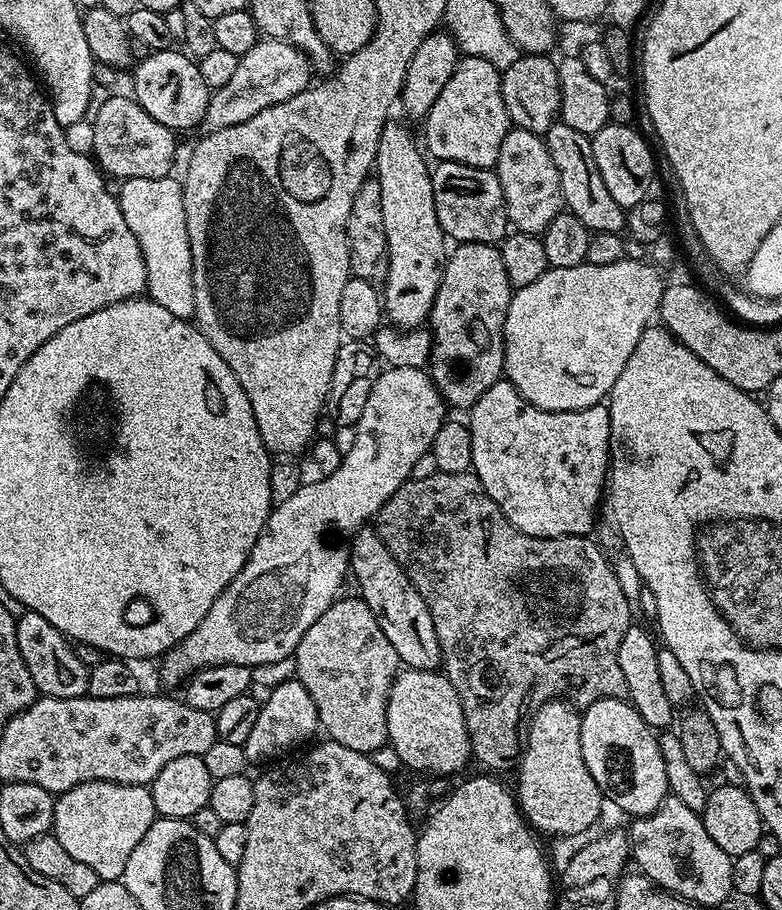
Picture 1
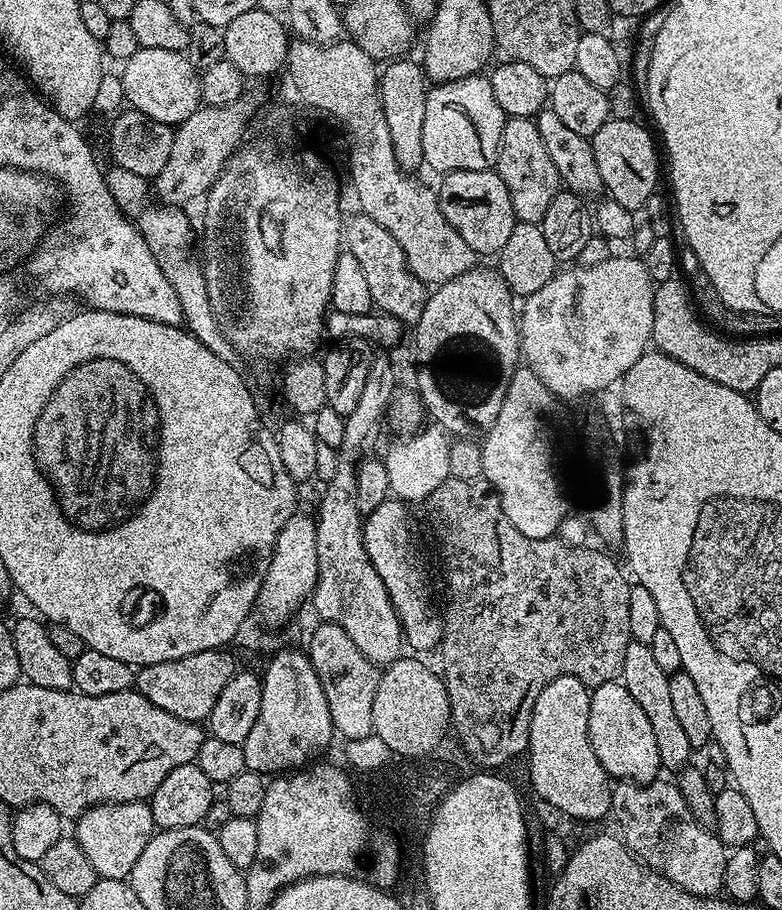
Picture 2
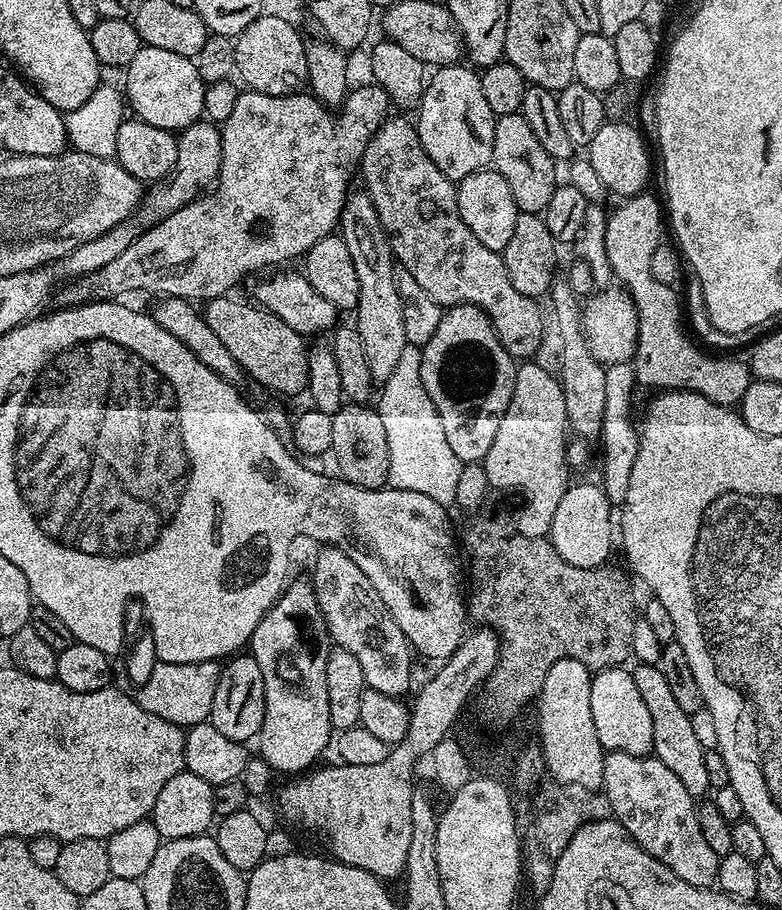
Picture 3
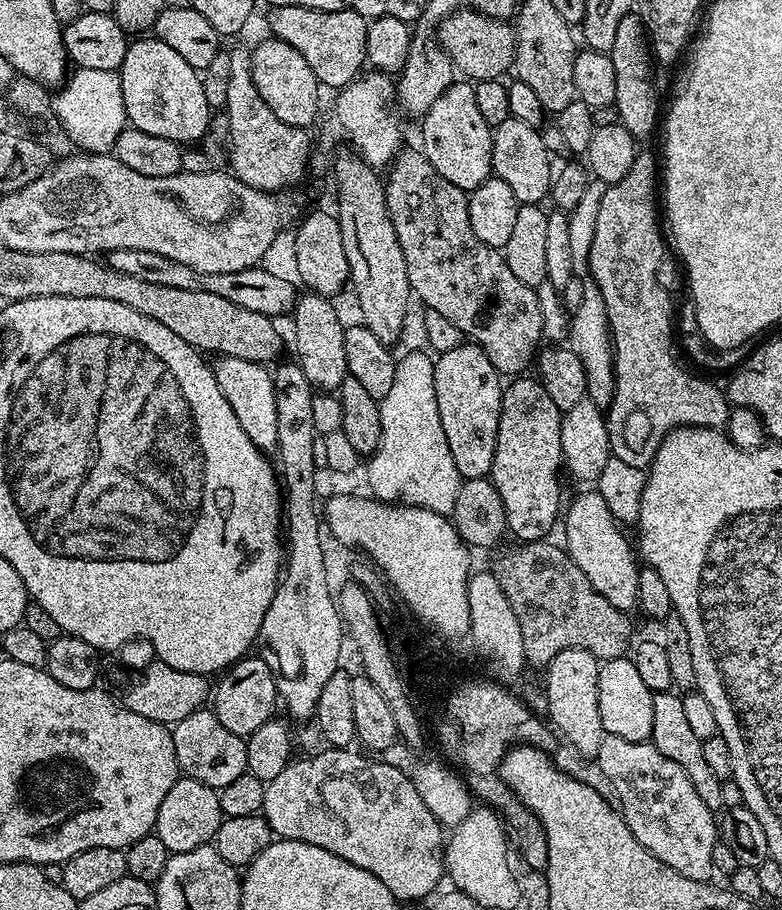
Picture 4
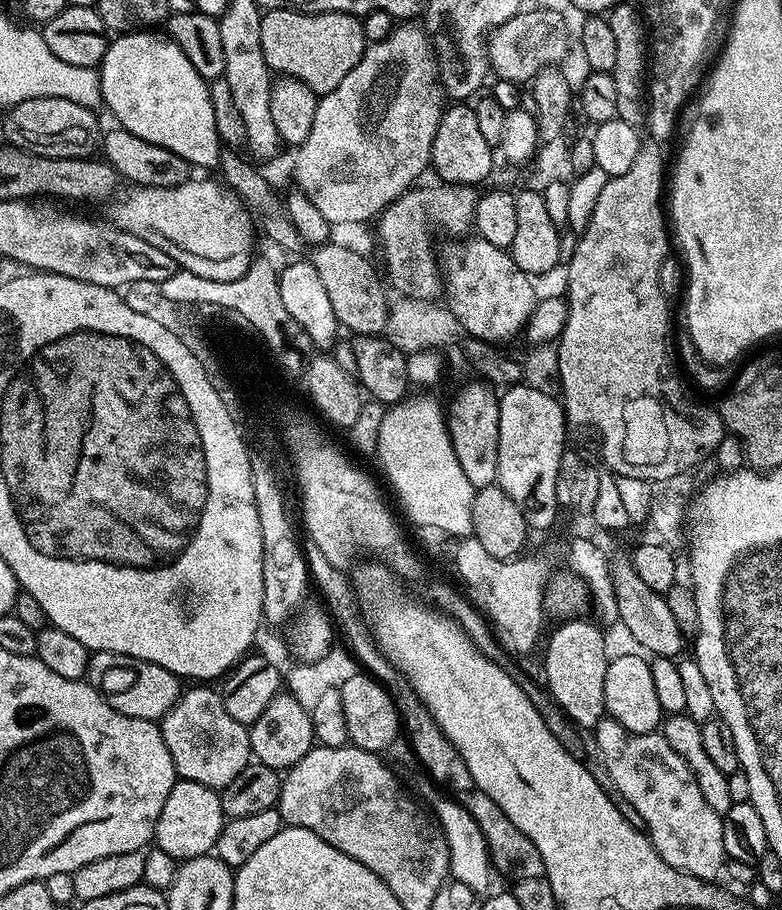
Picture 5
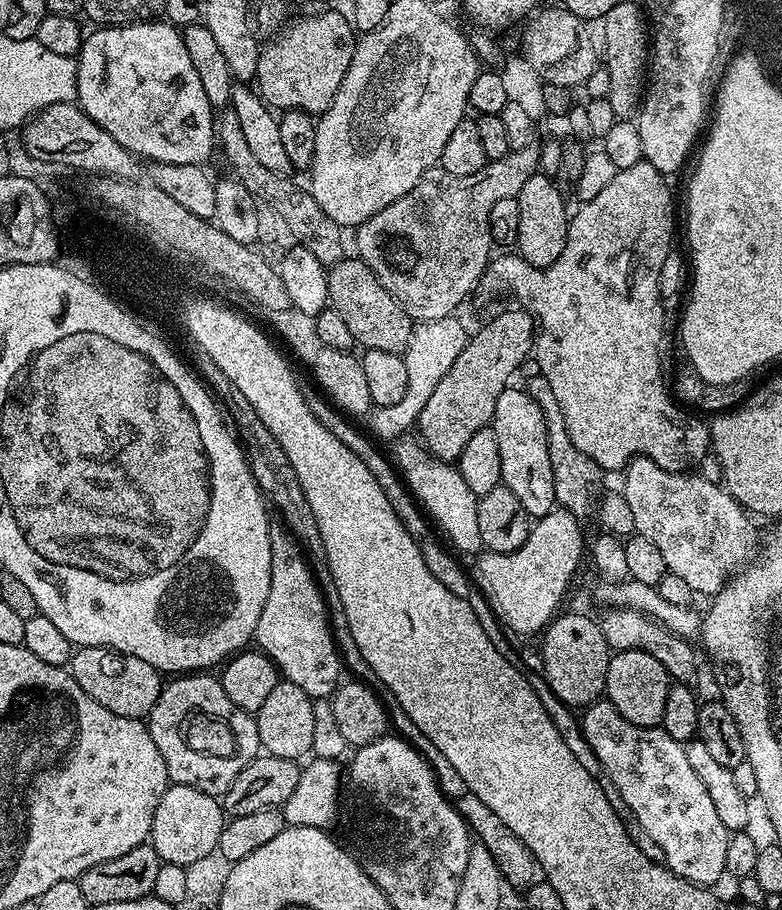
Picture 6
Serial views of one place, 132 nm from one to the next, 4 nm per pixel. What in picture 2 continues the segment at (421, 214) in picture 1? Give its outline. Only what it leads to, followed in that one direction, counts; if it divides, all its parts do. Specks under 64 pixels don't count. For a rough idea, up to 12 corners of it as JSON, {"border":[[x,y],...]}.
{"border":[[409,58],[378,76],[394,158],[405,170],[424,164],[422,125],[430,91]]}

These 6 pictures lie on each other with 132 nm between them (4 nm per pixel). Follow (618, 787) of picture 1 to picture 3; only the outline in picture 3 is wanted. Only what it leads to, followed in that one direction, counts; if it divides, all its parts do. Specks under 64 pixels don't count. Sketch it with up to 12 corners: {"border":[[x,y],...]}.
{"border":[[627,667],[593,675],[605,753],[647,756],[654,726]]}

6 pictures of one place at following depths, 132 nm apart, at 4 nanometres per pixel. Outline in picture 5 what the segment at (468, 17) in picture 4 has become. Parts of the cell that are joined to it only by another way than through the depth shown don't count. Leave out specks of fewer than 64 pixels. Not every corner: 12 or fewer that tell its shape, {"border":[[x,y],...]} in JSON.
{"border":[[531,8],[488,37],[489,69],[518,86],[568,52],[568,24]]}

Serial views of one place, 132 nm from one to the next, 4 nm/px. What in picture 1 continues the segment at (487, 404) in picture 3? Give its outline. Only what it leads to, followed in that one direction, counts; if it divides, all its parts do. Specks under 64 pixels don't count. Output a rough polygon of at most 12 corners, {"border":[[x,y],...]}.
{"border":[[457,243],[432,303],[430,375],[471,410],[505,375],[514,289],[497,245]]}

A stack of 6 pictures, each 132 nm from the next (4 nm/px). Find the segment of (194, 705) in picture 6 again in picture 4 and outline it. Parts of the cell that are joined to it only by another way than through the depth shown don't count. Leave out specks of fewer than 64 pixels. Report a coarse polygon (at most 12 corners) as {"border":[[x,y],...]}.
{"border":[[211,707],[171,725],[181,773],[217,790],[248,771]]}

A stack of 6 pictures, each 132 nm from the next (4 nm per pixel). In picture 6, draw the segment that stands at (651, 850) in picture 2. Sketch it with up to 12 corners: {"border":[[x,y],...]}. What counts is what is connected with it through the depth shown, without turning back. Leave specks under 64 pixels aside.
{"border":[[607,698],[584,737],[663,863],[725,879],[730,833],[684,744]]}

